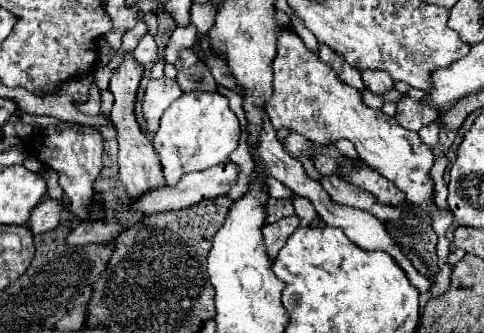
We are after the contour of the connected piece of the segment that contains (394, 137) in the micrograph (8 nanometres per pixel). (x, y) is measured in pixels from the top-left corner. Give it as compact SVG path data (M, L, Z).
M283 28L277 34L277 56L273 60L273 94L267 102L267 114L271 118L271 126L275 130L289 128L307 136L315 144L333 144L339 138L347 138L355 144L359 158L369 166L375 166L383 176L395 182L399 190L407 194L411 204L421 206L425 212L433 216L433 230L437 232L437 256L440 271L436 282L431 287L433 296L444 294L450 284L453 267L446 261L449 241L445 236L447 228L453 224L453 214L443 214L435 204L431 204L433 182L429 178L429 170L433 166L433 152L425 144L421 144L419 134L397 124L395 118L383 114L381 110L373 110L363 104L361 92L339 80L337 72L325 64L317 52L309 50L305 42L293 32Z

